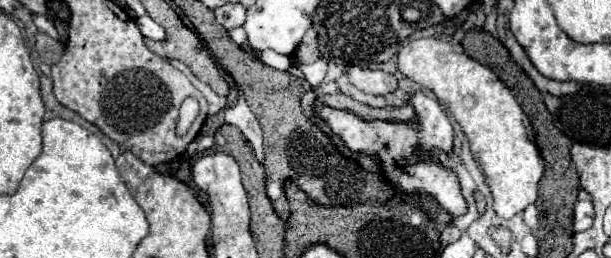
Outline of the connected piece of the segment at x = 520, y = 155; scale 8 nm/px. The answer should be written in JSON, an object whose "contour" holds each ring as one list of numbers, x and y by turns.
{"contour":[[439,38,411,40,409,44,405,44,399,50,397,60,399,60,399,70,403,72,403,76,411,78,413,82,421,84,423,88,429,88,443,102,447,112,463,128,463,132,465,132,465,136,469,140,471,152,473,152,475,160,481,164,481,170,485,174,485,182,491,188,495,212,501,218,513,218,515,214,521,214,523,222,532,231,533,226,539,220,539,212,535,202,538,199,539,180,543,176,543,160,541,160,541,154,537,150,529,118,525,116,523,108,519,106,519,102,511,94,511,90,495,76,493,70,485,68,483,64,475,62,473,58,469,58,463,52,455,52,451,48,451,44,447,44,447,42,439,40]]}

